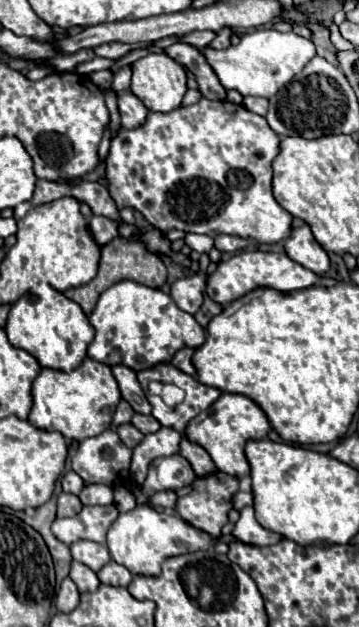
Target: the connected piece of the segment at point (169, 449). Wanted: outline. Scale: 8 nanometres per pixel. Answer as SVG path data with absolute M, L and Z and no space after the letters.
M161 427L157 433L145 435L143 441L133 449L131 475L135 483L141 485L145 481L147 467L153 459L179 453L179 441L181 441L181 433L171 427Z

